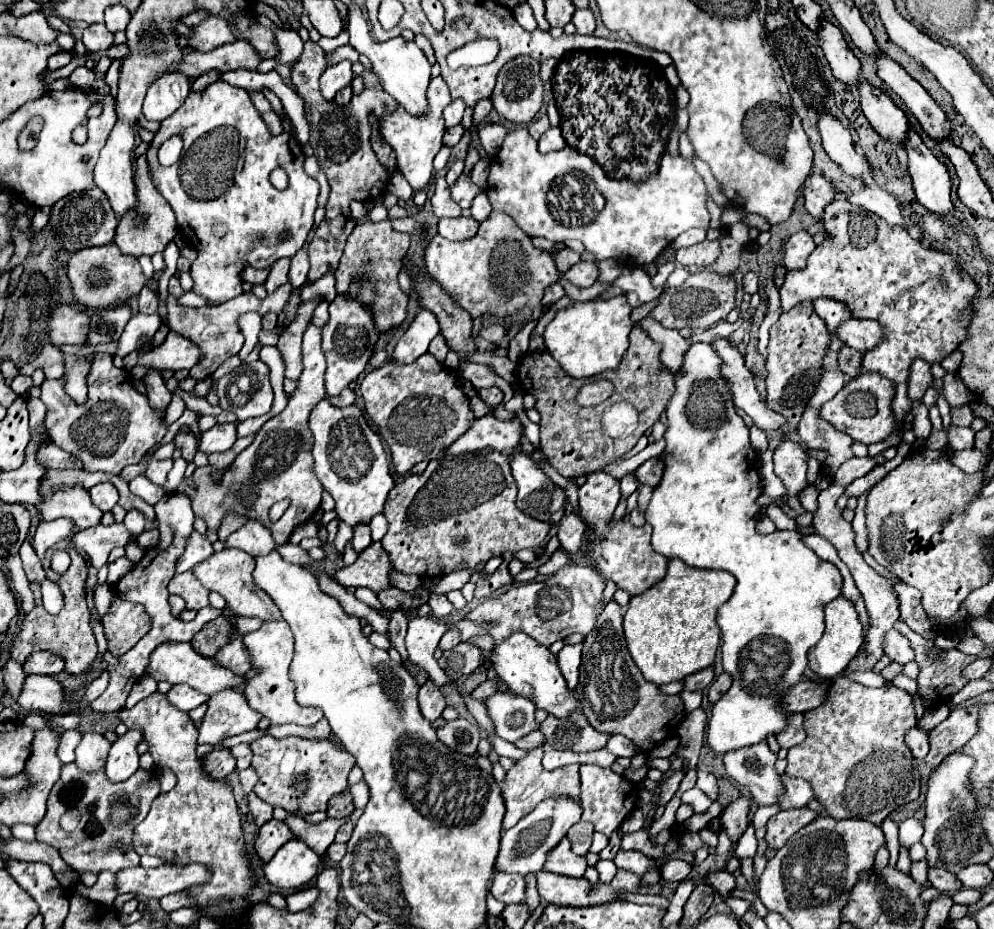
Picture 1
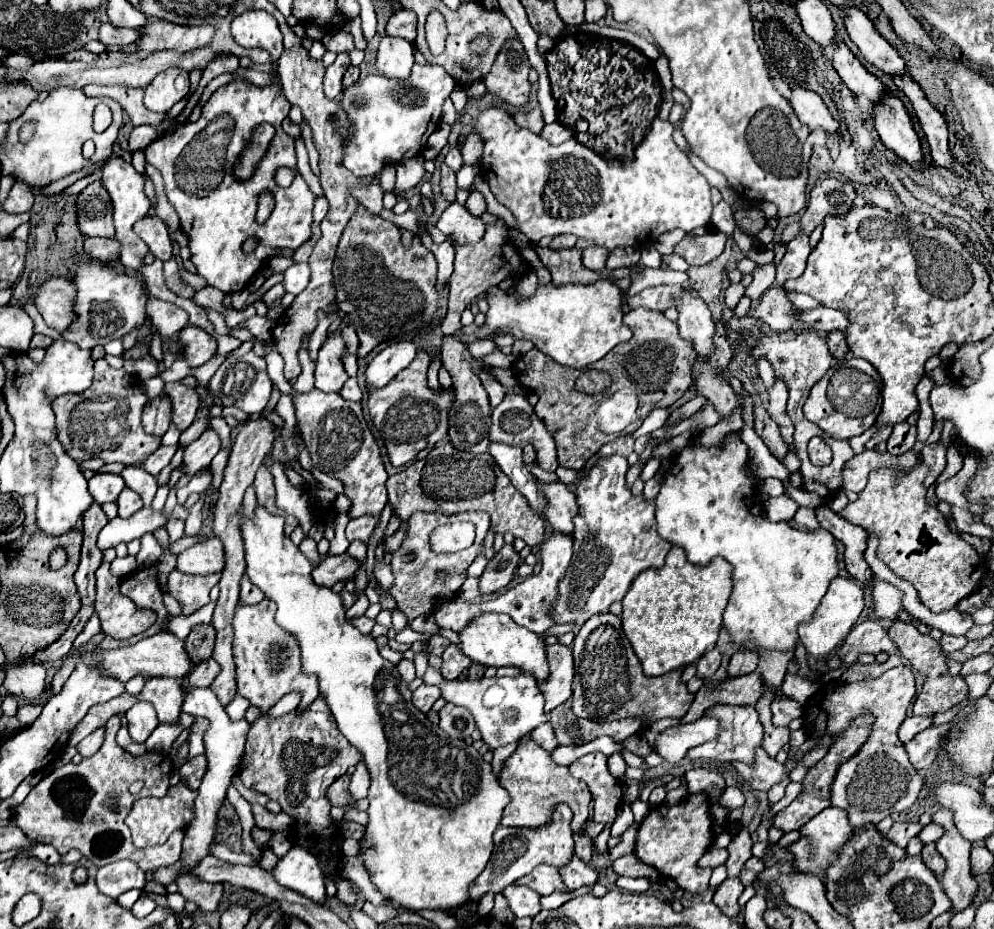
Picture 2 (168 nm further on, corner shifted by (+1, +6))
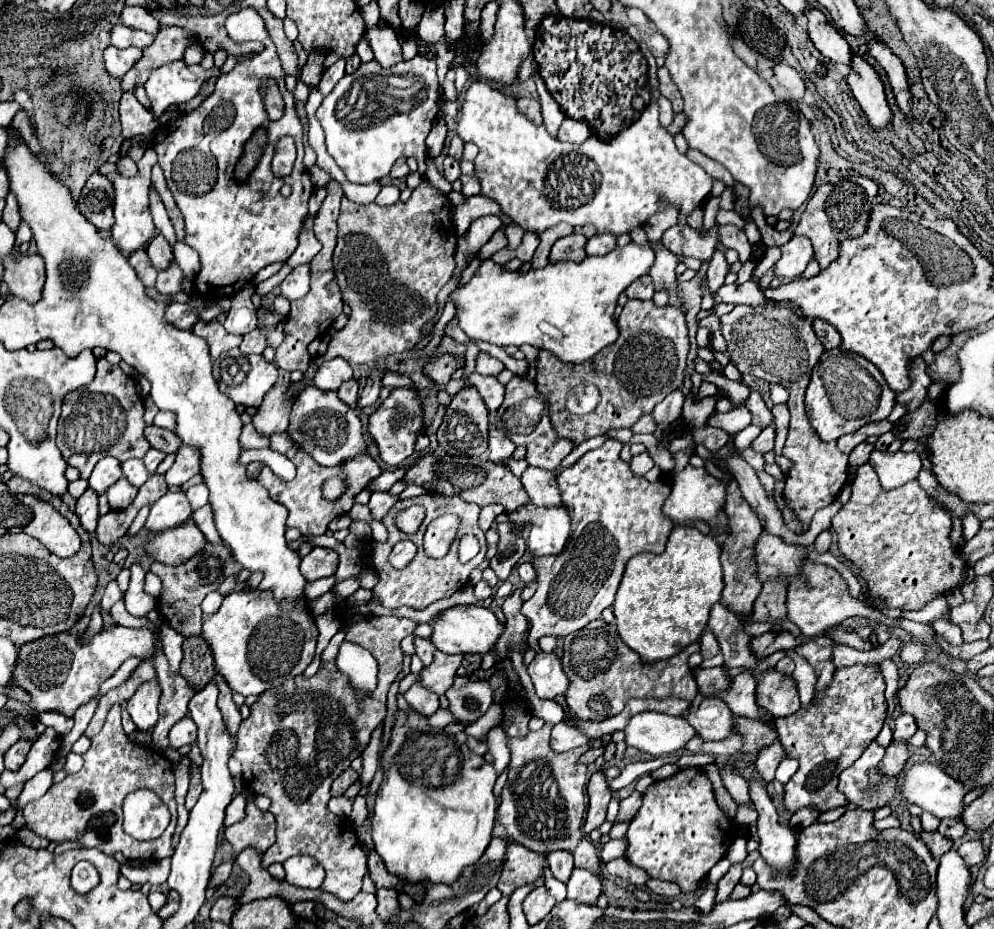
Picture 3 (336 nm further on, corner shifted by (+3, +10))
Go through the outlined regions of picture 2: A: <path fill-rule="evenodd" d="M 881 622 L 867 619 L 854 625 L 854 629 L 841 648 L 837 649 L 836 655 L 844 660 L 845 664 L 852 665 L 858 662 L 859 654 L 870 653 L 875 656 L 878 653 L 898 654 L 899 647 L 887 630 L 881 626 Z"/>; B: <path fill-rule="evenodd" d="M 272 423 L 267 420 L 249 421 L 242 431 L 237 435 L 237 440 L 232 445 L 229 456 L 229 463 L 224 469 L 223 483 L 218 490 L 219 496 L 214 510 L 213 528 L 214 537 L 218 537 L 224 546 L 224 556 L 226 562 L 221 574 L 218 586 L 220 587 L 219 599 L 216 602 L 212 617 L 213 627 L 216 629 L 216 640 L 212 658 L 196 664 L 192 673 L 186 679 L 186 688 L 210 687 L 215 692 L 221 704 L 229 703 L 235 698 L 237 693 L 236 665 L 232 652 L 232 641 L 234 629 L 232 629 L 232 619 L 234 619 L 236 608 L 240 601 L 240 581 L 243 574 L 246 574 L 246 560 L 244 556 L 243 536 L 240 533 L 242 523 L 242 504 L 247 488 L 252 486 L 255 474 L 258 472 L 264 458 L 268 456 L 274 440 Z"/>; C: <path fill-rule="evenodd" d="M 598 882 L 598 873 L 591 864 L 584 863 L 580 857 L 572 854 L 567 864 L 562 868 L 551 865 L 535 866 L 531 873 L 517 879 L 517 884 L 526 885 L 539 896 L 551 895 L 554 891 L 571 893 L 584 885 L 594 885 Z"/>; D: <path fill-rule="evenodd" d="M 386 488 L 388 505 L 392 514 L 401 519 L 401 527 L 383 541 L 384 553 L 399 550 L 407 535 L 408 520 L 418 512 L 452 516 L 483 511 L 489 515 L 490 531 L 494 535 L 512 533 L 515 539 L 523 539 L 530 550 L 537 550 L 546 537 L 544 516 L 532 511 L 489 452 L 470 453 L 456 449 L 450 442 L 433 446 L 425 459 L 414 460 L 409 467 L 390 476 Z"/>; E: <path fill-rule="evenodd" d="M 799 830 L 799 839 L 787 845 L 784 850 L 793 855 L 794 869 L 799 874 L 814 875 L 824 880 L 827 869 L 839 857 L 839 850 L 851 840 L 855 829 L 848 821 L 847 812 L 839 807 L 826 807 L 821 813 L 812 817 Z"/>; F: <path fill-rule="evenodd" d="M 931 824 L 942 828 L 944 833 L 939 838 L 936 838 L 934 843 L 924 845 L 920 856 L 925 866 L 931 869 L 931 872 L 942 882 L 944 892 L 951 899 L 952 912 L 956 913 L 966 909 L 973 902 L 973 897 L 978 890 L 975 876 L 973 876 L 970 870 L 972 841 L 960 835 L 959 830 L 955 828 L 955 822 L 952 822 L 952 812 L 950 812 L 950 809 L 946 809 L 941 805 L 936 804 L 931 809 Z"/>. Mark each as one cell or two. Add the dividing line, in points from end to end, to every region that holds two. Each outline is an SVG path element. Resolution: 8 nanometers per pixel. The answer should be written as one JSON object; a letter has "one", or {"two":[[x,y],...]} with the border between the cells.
{"A":"one","B":{"two":[[212,657],[218,663],[219,671],[210,683],[210,686]]},"C":{"two":[[558,868],[558,873],[563,882],[573,890]]},"D":"one","E":"one","F":{"two":[[935,842],[936,851],[946,863],[946,869],[940,880]]}}

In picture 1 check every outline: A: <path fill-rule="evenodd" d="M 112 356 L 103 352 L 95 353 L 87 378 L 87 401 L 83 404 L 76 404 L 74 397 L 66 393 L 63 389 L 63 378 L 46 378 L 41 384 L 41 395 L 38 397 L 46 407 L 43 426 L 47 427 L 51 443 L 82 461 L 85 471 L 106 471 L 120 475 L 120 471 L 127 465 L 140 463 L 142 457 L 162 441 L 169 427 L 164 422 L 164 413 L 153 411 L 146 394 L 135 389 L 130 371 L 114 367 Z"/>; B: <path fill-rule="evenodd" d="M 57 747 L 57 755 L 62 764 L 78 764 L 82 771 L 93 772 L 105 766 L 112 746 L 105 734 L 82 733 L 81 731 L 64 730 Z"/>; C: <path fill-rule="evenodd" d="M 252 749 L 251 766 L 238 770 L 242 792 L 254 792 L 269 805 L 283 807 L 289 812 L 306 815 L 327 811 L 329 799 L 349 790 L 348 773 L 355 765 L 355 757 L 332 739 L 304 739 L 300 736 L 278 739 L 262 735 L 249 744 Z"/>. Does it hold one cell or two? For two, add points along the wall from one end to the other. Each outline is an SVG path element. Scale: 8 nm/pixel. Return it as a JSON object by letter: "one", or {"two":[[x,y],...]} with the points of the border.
{"A":"one","B":{"two":[[84,734],[75,747],[75,761]]},"C":{"two":[[252,766],[257,774],[257,780],[252,787],[253,791]]}}

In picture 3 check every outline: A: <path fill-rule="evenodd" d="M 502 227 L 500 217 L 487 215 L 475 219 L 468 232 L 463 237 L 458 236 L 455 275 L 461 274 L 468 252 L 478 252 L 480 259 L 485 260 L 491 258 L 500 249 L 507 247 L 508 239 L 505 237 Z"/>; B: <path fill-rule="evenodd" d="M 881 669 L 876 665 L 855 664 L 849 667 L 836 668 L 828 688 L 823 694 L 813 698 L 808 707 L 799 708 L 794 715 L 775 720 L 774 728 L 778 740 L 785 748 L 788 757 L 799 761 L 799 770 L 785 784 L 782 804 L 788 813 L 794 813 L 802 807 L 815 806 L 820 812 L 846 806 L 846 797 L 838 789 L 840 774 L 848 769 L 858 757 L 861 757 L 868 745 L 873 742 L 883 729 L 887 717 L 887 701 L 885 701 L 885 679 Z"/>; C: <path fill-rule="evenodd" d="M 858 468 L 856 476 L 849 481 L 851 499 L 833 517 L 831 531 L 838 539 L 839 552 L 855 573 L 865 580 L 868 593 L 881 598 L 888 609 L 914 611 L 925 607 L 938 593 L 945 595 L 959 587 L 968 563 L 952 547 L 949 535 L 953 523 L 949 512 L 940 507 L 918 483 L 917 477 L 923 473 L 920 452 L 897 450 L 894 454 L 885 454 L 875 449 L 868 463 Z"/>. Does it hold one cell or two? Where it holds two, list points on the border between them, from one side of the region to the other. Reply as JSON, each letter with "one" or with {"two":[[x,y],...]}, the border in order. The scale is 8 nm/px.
{"A":{"two":[[501,228],[487,241],[479,252]]},"B":"one","C":{"two":[[868,462],[878,481],[885,488],[893,488],[911,479],[916,480]]}}

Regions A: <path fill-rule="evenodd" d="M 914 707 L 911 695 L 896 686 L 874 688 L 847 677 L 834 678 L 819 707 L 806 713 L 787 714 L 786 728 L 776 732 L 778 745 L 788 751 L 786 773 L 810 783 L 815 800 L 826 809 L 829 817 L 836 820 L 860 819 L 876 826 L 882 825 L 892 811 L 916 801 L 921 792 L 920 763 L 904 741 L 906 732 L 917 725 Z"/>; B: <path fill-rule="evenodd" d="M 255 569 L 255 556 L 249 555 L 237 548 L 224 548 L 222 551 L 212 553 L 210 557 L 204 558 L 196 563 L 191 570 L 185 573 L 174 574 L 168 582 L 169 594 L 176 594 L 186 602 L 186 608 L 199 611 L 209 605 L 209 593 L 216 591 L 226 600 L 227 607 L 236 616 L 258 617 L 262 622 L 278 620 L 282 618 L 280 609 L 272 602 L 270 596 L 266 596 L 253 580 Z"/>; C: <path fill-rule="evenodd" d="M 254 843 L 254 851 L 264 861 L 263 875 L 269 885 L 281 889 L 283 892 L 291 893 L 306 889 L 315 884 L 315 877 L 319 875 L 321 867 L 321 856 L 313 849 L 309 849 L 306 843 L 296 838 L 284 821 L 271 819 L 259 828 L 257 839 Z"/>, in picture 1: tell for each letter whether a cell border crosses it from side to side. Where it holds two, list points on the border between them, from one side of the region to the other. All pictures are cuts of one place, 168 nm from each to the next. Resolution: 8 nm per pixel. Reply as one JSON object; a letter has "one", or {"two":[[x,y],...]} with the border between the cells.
{"A":{"two":[[803,713],[803,741],[791,746],[787,750]]},"B":{"two":[[191,569],[191,572],[210,591]]},"C":{"two":[[295,838],[288,840],[265,864]]}}

